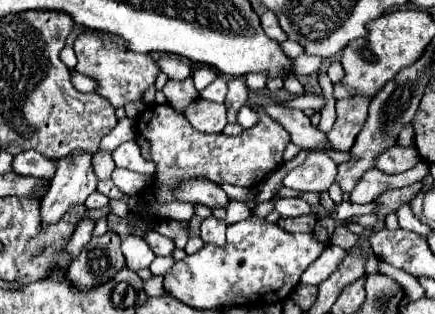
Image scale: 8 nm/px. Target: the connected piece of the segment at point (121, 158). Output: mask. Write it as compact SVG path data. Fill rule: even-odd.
M136 140L120 144L112 152L112 158L116 162L116 168L126 168L126 170L134 170L134 172L156 172L156 164L148 162L140 156L140 146L136 144Z

